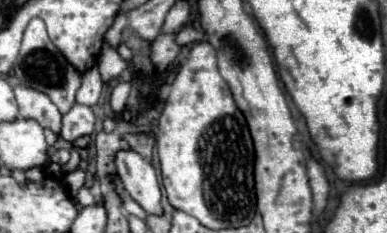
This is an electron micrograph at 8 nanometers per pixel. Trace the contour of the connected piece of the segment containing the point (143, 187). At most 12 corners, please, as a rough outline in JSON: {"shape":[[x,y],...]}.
{"shape":[[120,150],[116,174],[148,214],[162,214],[154,166],[134,150]]}

